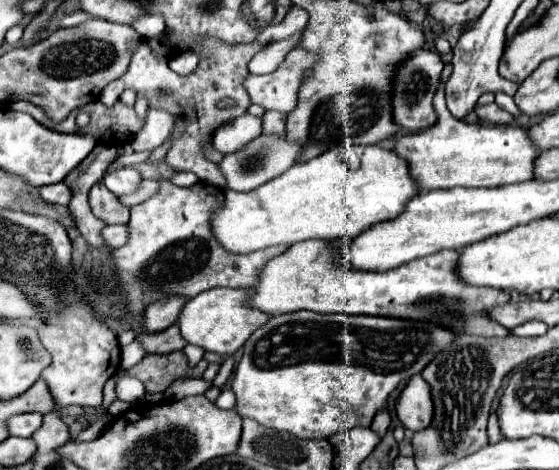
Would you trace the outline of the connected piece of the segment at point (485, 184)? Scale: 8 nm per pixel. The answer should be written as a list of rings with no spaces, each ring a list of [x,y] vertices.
[[[438,98],[438,124],[422,130],[420,134],[406,134],[396,140],[396,152],[404,158],[408,158],[412,166],[412,176],[418,180],[418,186],[422,186],[422,192],[432,190],[448,190],[456,186],[464,188],[494,188],[504,184],[516,184],[524,180],[534,178],[534,162],[540,156],[540,150],[534,146],[534,142],[528,138],[526,126],[478,126],[468,124],[452,118],[444,106],[444,98]]]

